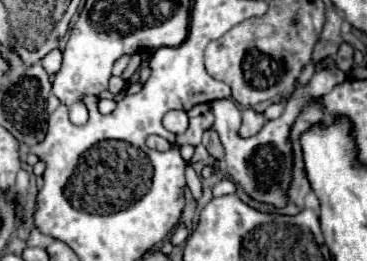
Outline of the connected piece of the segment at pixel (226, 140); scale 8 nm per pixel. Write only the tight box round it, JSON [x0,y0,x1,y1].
[211,67,349,207]

